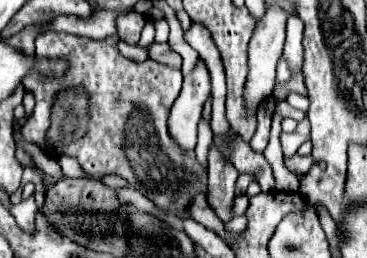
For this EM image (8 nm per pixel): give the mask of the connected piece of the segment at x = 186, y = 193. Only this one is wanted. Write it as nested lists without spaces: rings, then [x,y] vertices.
[[[45,32],[37,38],[37,56],[63,58],[69,62],[69,70],[61,80],[39,80],[35,72],[25,78],[25,88],[33,92],[37,104],[33,116],[21,126],[21,134],[27,142],[53,156],[53,146],[47,140],[53,98],[61,88],[81,86],[89,94],[87,134],[67,146],[55,144],[55,156],[77,158],[83,170],[93,178],[117,174],[147,196],[169,218],[189,218],[193,196],[207,194],[207,170],[195,160],[195,156],[183,156],[185,152],[167,132],[169,110],[181,91],[181,70],[169,68],[151,58],[145,62],[133,62],[119,54],[115,46],[117,36],[109,38],[113,44],[65,32]]]

